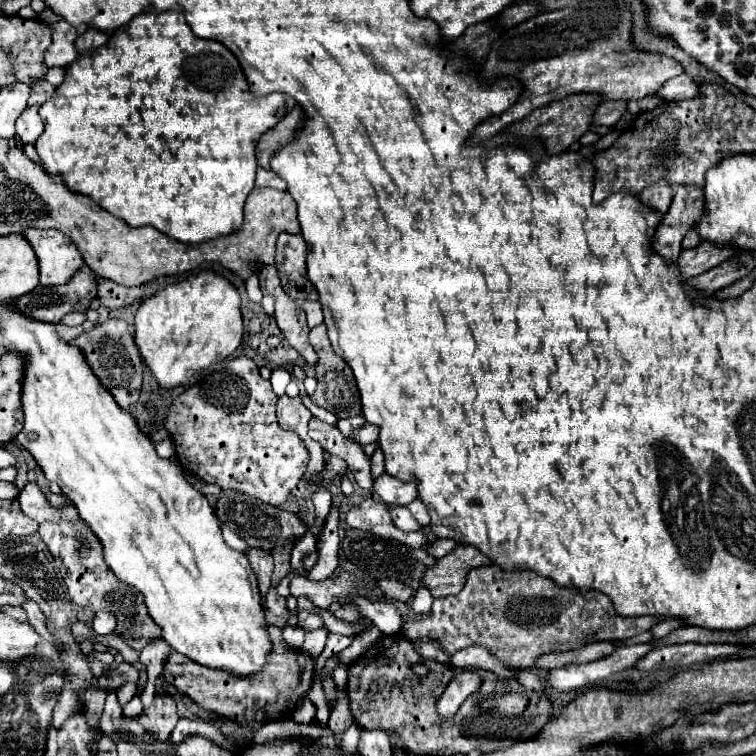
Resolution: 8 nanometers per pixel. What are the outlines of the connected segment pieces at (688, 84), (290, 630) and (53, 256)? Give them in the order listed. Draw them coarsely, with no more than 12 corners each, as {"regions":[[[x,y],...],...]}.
{"regions":[[[685,73],[663,83],[657,97],[683,101],[699,95],[697,83]],[[285,627],[283,639],[289,649],[297,651],[305,633],[299,627]],[[57,229],[21,235],[37,255],[41,285],[61,285],[83,265]]]}

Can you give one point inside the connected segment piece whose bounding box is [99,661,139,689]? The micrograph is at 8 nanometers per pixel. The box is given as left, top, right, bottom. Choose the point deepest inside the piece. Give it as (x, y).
(125, 671)

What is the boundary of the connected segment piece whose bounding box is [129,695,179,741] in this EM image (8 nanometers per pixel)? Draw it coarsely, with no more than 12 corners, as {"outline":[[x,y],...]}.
{"outline":[[169,695],[129,719],[145,725],[151,737],[167,741],[179,721]]}

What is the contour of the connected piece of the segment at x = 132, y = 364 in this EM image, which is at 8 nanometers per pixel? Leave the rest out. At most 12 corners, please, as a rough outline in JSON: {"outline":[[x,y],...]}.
{"outline":[[123,319],[75,337],[119,407],[137,401],[143,361]]}

